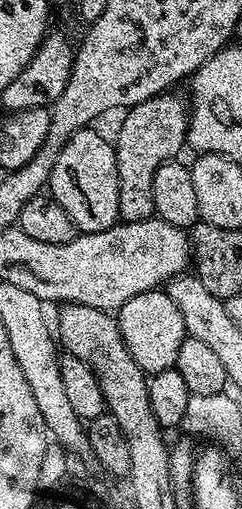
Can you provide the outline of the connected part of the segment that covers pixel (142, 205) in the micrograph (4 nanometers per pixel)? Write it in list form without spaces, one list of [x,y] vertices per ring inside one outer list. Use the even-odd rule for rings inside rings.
[[[161,94],[159,96],[151,96],[146,102],[142,102],[141,104],[135,104],[134,107],[127,109],[127,111],[123,113],[124,121],[121,122],[120,129],[117,130],[116,136],[114,135],[114,147],[116,149],[116,161],[118,162],[118,178],[120,179],[120,189],[118,190],[118,206],[120,207],[120,220],[121,221],[127,222],[129,220],[147,220],[149,219],[149,217],[153,215],[154,213],[154,170],[158,170],[158,166],[162,166],[163,164],[167,162],[167,160],[177,159],[177,157],[181,155],[179,152],[182,150],[185,151],[186,141],[188,139],[188,125],[190,123],[190,104],[189,104],[189,101],[185,99],[185,97],[183,100],[183,98],[180,96],[172,96],[172,95],[176,95],[176,94]]]

